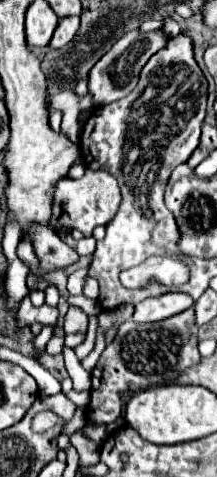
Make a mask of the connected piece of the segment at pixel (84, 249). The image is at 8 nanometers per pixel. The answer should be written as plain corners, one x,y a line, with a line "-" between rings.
83,238
73,244
73,248
79,252
79,256
91,256
95,252
95,240
93,238

